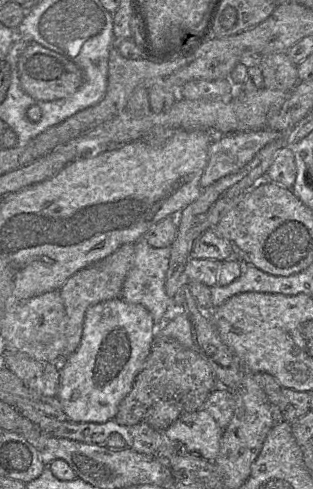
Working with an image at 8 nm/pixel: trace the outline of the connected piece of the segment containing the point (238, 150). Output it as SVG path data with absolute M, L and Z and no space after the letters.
M264 128L217 135L208 149L208 162L200 178L201 189L241 170L257 152L284 133Z

